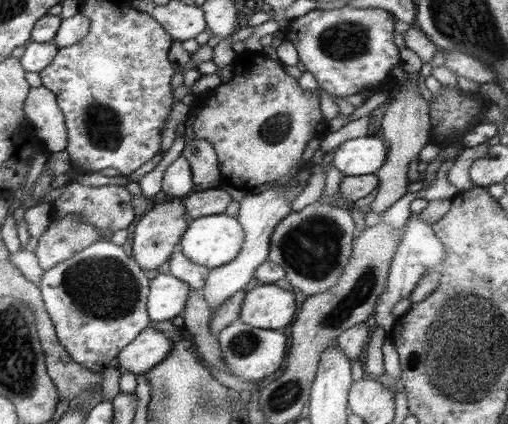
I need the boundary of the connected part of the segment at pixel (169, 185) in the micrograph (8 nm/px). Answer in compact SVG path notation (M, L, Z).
M181 154L166 169L162 190L171 199L181 199L193 190L193 174L189 161Z

